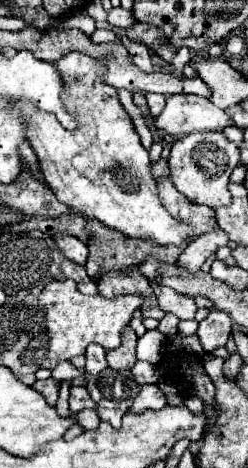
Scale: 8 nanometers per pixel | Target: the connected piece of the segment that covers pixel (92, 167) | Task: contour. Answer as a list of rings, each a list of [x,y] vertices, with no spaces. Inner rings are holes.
[[[72,51],[56,61],[62,77],[66,77],[66,105],[78,113],[80,127],[70,133],[62,129],[50,113],[38,113],[30,105],[22,105],[26,113],[28,137],[34,153],[38,155],[44,181],[54,191],[58,201],[76,209],[88,219],[96,219],[102,225],[124,233],[132,239],[154,241],[156,245],[182,245],[192,239],[194,227],[174,219],[158,195],[156,179],[150,173],[148,151],[140,145],[138,133],[122,109],[116,89],[106,85],[94,85],[98,77],[106,73],[106,57],[92,59],[86,53]]]

